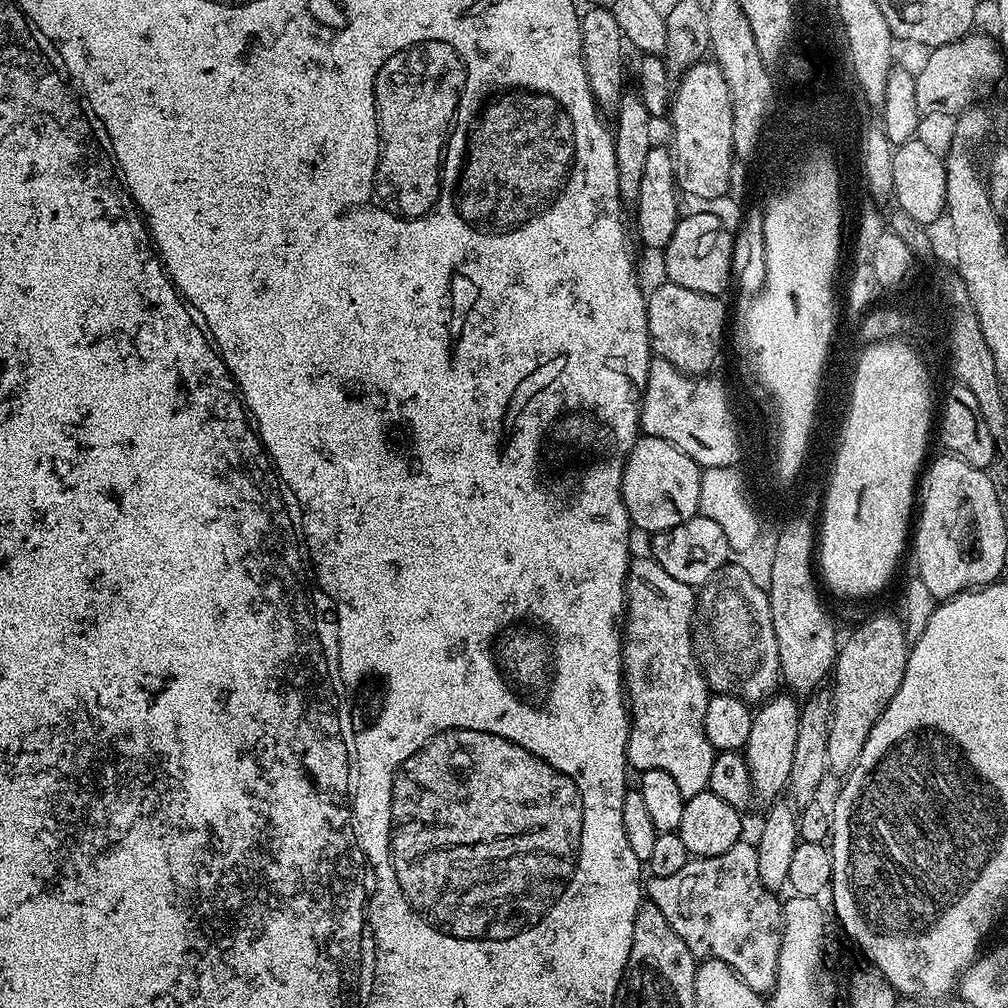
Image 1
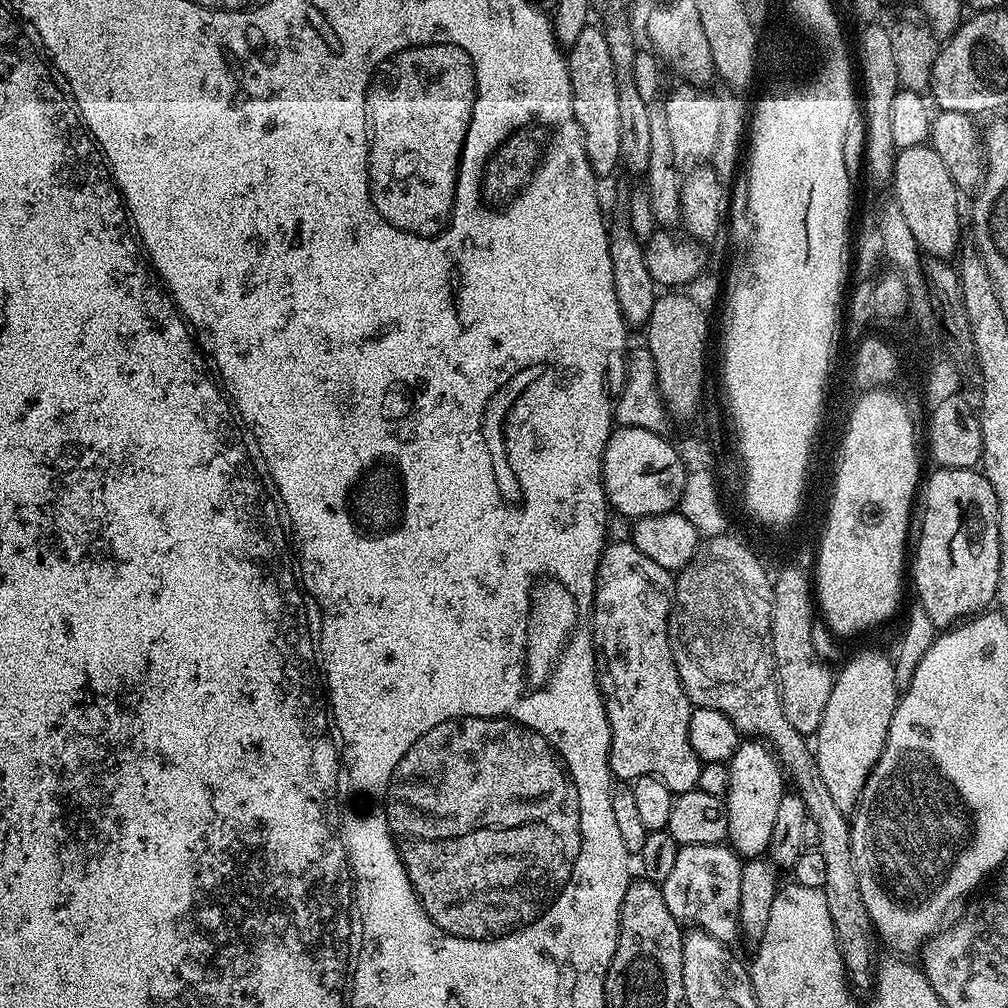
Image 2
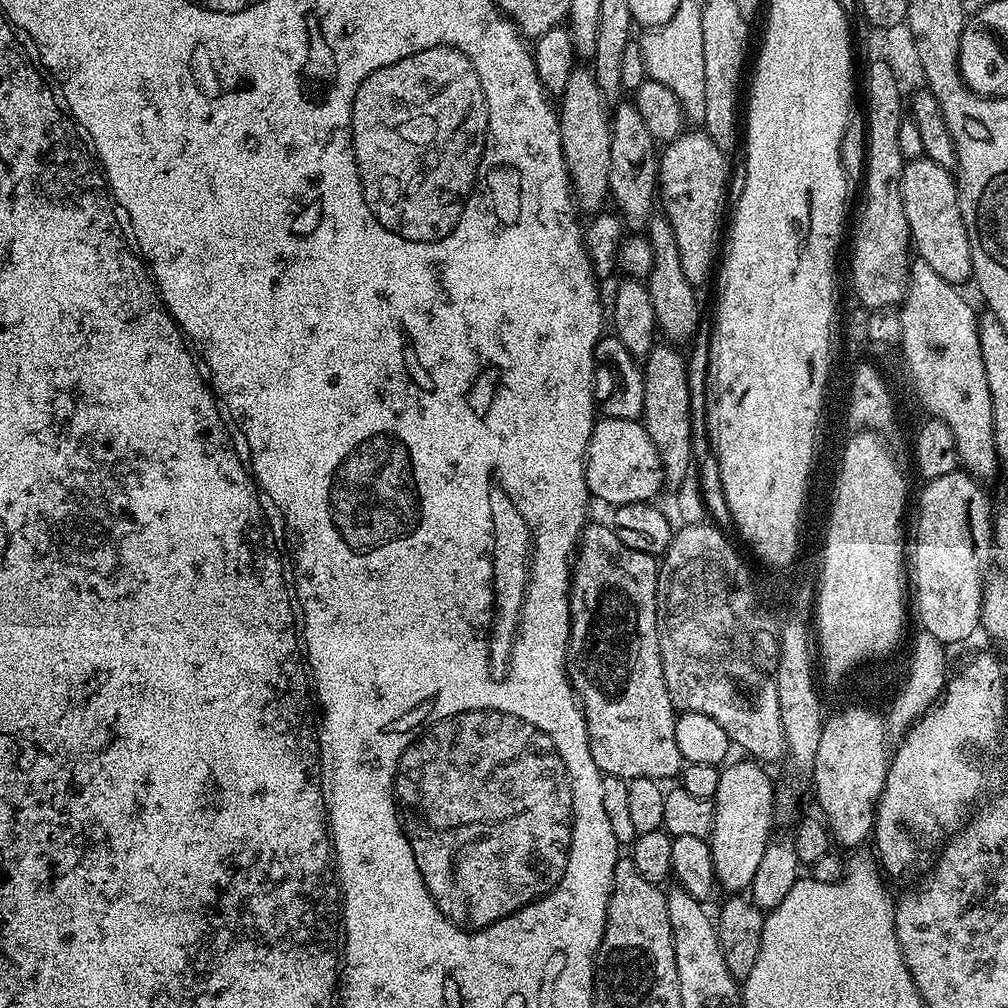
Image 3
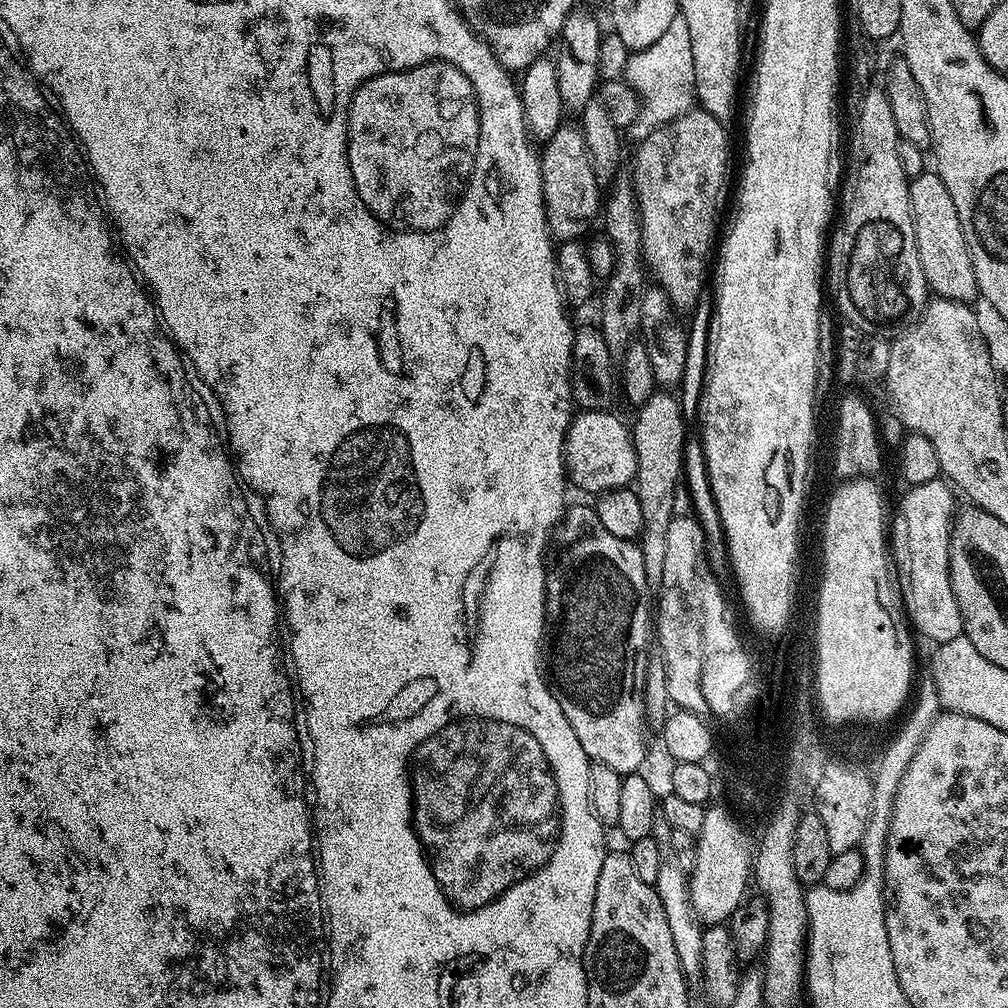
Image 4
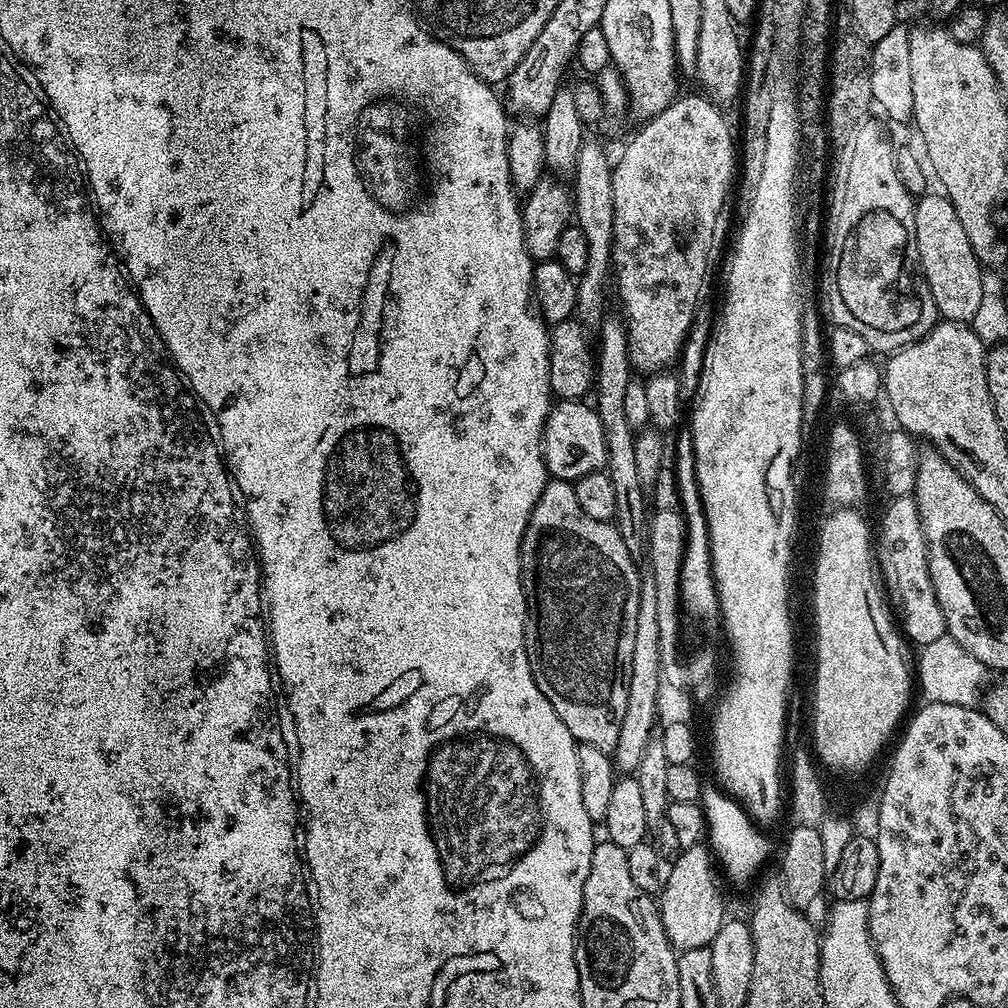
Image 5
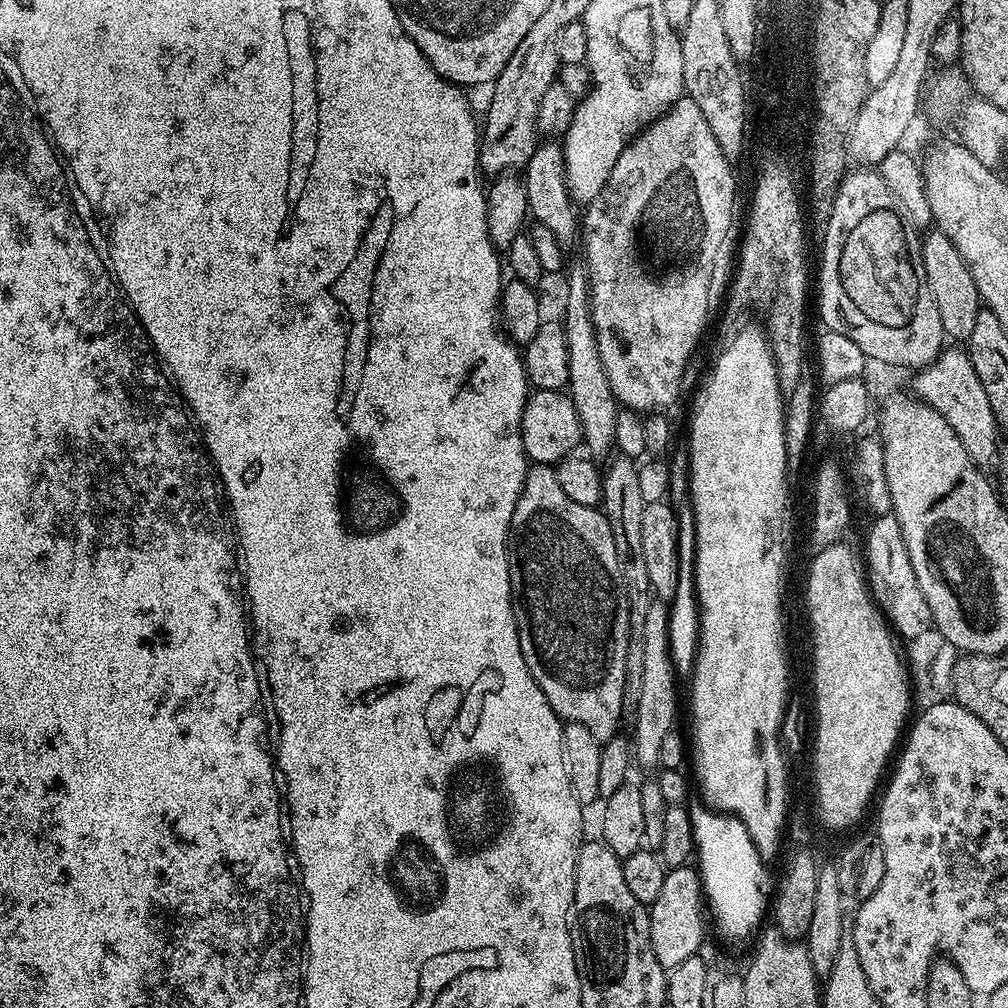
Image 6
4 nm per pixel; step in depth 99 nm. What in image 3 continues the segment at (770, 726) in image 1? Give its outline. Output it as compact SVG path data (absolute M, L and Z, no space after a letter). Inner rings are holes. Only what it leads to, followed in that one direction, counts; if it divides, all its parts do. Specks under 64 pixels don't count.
M740 758L737 764L729 763L720 768L718 778L718 790L716 791L716 813L714 814L714 826L710 837L712 849L712 861L716 871L716 882L725 893L740 894L751 889L754 873L758 871L758 865L762 862L762 854L766 854L768 841L774 835L774 817L776 815L776 788L772 780L763 772L757 761L751 758Z

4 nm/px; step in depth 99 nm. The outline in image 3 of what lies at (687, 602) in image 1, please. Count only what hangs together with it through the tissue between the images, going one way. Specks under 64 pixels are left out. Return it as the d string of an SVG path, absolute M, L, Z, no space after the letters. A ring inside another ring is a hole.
M592 522L585 527L580 538L578 551L574 556L574 563L570 568L570 583L568 585L570 634L568 635L568 647L566 649L566 671L572 681L574 695L580 701L580 706L584 710L584 721L588 727L590 754L600 772L607 776L622 777L627 781L638 777L650 777L659 780L666 780L666 778L672 777L673 779L680 774L684 761L674 739L677 713L672 707L672 699L664 681L664 668L657 662L660 659L660 631L656 625L656 574L658 560L657 557L649 556L646 552L639 552L630 546L626 546L617 538L613 529L607 523L604 524Z

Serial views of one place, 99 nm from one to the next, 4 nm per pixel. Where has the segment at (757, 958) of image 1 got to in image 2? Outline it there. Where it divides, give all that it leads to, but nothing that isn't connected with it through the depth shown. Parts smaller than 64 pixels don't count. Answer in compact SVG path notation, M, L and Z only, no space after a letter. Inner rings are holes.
M727 843L706 846L681 844L678 859L662 885L666 906L681 925L710 934L723 944L735 945L740 935L740 899L744 860Z

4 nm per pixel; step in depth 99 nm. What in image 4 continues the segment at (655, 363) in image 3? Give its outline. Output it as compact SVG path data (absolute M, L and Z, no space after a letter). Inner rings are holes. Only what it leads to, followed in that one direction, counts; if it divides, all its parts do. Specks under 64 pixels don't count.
M668 390L653 392L651 398L639 405L635 412L636 421L631 421L630 424L636 451L634 491L638 506L642 508L644 527L638 537L638 547L642 554L642 566L646 570L646 582L649 589L656 590L662 582L662 561L666 559L666 529L673 517L671 507L674 490L682 484L686 421L680 410L679 399Z

